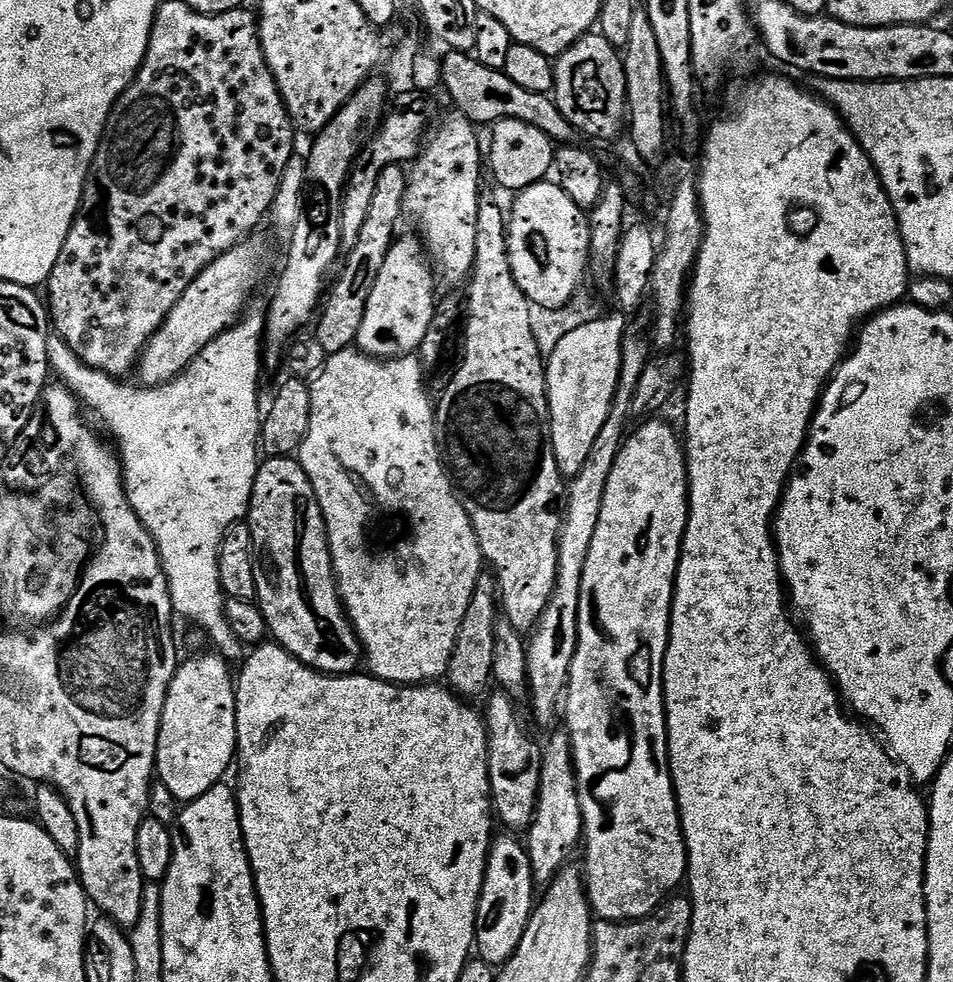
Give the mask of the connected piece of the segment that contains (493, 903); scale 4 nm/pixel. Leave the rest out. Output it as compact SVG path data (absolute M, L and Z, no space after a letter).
M504 834L491 841L488 849L488 858L484 861L484 883L480 885L480 900L476 903L476 939L474 941L475 951L479 959L493 966L503 966L508 963L509 958L516 953L516 947L520 945L522 934L526 930L529 918L532 917L534 907L534 896L532 890L534 883L532 879L531 864L527 856L525 845L515 840L515 835Z

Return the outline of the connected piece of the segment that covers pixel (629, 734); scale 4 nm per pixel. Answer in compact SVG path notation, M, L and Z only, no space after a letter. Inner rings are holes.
M648 418L648 419L645 419L645 420L644 420L644 421L643 421L643 423L641 423L641 424L640 424L640 425L642 425L642 426L641 426L641 428L640 428L640 429L638 429L638 430L637 430L637 432L633 432L633 430L632 430L632 431L629 431L629 432L628 432L628 433L627 433L627 436L626 436L626 439L625 439L625 440L624 440L624 441L623 441L623 444L622 444L622 445L621 445L621 447L620 447L620 452L619 452L619 453L618 453L618 454L617 454L617 456L616 456L616 460L615 460L615 461L614 461L614 462L613 462L613 468L612 468L612 469L611 469L611 470L609 470L609 478L608 478L608 481L607 481L607 482L606 482L606 486L605 486L605 494L604 494L604 497L603 497L603 498L602 498L602 502L601 502L601 514L600 514L600 517L599 517L599 518L598 518L598 524L597 524L597 529L596 529L596 530L594 530L594 536L593 536L593 541L592 541L592 542L590 542L590 546L589 546L589 554L588 554L588 557L587 557L587 558L586 558L586 560L585 560L585 568L584 568L584 573L582 573L582 574L581 574L581 582L580 582L580 596L579 596L579 601L578 601L578 618L577 618L577 620L576 620L576 636L577 636L577 638L576 638L576 652L577 652L577 653L578 653L578 662L575 662L575 664L576 664L576 666L574 666L574 670L569 670L569 672L568 672L568 681L567 681L567 685L566 685L566 691L567 691L567 692L569 692L569 694L570 694L570 727L569 727L569 728L567 728L567 729L566 729L566 739L567 739L567 741L568 741L568 743L569 743L569 744L570 744L570 745L571 745L571 754L572 754L572 765L573 765L573 767L574 767L574 768L575 768L575 776L576 776L576 792L577 792L577 800L578 800L578 802L579 802L579 803L580 803L580 808L581 808L581 818L582 818L582 820L583 820L583 835L582 835L582 850L583 850L583 848L584 848L584 868L583 868L583 867L582 867L582 879L583 879L583 881L584 881L584 886L585 886L585 889L586 889L586 895L587 895L587 897L588 897L588 907L589 907L589 908L591 908L591 909L592 909L592 911L593 911L593 913L595 913L595 915L596 915L596 916L597 916L597 917L599 917L599 919L600 919L600 920L614 920L614 921L617 921L617 922L627 922L627 921L629 921L629 920L640 920L640 919L642 919L642 917L644 917L644 916L651 916L651 915L652 915L652 913L653 913L653 912L655 912L655 911L656 911L656 909L657 909L657 908L659 908L659 907L660 907L660 905L661 905L661 903L662 903L662 901L663 901L663 900L664 900L664 899L665 899L665 897L667 897L667 896L668 896L668 895L669 895L669 893L671 893L671 892L672 892L672 891L673 891L673 890L676 890L676 889L672 889L672 890L671 890L671 888L676 888L676 887L678 887L678 886L679 886L679 884L680 884L680 887L681 887L681 885L683 885L683 884L684 884L684 883L685 883L685 880L686 880L686 873L687 873L687 870L688 870L688 851L687 851L687 850L686 850L686 846L685 846L685 845L684 845L684 833L683 833L683 832L681 832L681 830L680 830L680 810L679 810L679 808L677 808L677 806L676 806L676 791L675 791L675 790L673 790L673 789L672 789L672 777L671 777L671 775L670 775L670 773L669 773L669 771L668 771L668 769L667 769L667 767L665 767L665 768L664 768L664 769L663 769L663 770L656 770L656 766L654 766L654 760L652 760L652 754L662 754L662 745L663 745L663 744L664 744L664 743L665 743L665 740L666 740L666 729L665 729L665 726L664 726L664 686L663 686L663 683L662 683L662 677L663 677L663 676L664 676L664 675L665 675L665 672L666 672L666 669L664 669L664 667L666 667L666 661L665 661L665 659L664 659L664 651L665 651L665 650L666 650L666 649L668 649L668 621L669 621L669 620L671 620L671 618L672 618L672 590L673 590L673 588L675 588L675 586L676 586L676 568L677 568L677 567L678 567L678 566L679 566L679 565L680 565L680 544L681 544L681 542L682 542L682 541L684 541L684 531L685 531L685 530L686 530L686 526L687 526L687 525L688 525L688 468L687 468L687 465L686 465L686 457L685 457L685 454L684 454L684 450L683 450L683 447L682 447L682 440L681 440L681 437L680 437L680 436L679 436L679 435L678 435L678 432L677 432L677 429L676 429L676 432L675 432L675 430L674 430L674 429L672 429L672 428L671 428L671 426L670 426L670 425L668 425L668 424L663 424L663 422L662 422L662 421L660 421L660 420L654 420L654 419L658 419L658 418ZM616 706L618 706L618 712L620 712L620 732L614 732L614 726L612 726L612 712L614 712L614 708L616 708Z

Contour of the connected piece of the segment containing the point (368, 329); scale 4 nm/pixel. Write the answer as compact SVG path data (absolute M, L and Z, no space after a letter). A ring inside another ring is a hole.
M399 237L393 241L369 285L362 322L354 343L357 351L376 359L397 359L419 351L438 307L431 271L433 269L427 264L417 237Z

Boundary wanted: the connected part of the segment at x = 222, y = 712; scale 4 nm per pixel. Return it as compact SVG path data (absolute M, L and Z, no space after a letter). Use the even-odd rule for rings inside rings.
M192 656L181 663L168 684L168 695L164 698L164 709L160 715L160 729L156 739L154 772L164 783L164 788L179 802L196 800L206 794L215 784L225 779L224 771L233 767L236 754L236 694L233 673L228 673L225 657Z

